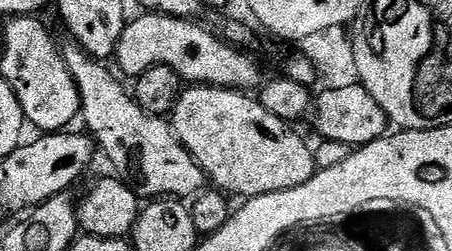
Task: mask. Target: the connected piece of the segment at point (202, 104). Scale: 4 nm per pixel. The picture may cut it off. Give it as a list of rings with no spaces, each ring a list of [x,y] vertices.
[[[211,84],[185,87],[172,105],[170,123],[195,167],[197,164],[219,191],[232,198],[290,190],[318,171],[307,142],[244,90],[213,88]]]

